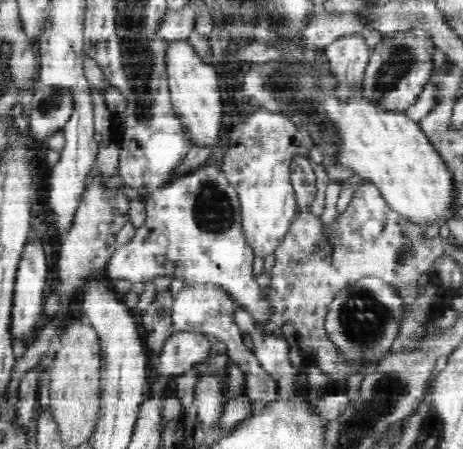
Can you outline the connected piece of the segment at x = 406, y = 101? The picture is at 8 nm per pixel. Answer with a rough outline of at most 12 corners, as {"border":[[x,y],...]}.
{"border":[[425,29],[369,53],[360,96],[403,112],[431,78]]}

